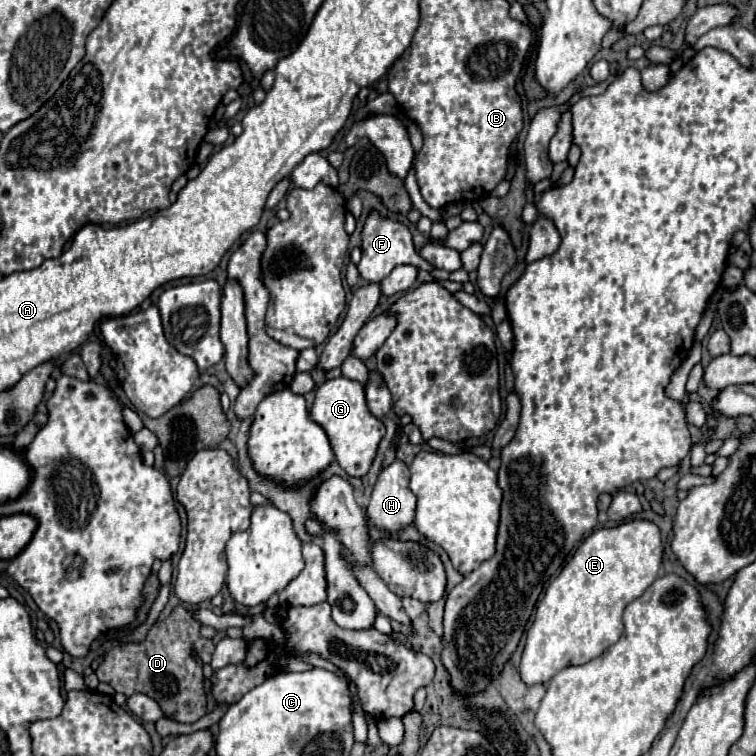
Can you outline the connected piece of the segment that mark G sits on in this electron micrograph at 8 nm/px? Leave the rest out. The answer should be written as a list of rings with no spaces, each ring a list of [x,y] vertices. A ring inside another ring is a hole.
[[[295,373],[291,389],[295,393],[315,391],[315,401],[311,407],[311,419],[317,421],[325,429],[337,463],[353,477],[365,475],[369,471],[373,459],[375,459],[379,441],[385,435],[385,425],[369,413],[369,407],[365,401],[365,387],[359,381],[347,379],[347,377],[329,379],[321,385],[317,385],[309,373]]]

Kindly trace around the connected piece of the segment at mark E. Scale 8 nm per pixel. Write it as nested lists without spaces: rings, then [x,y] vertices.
[[[633,519],[617,527],[603,527],[593,531],[575,551],[573,559],[561,569],[561,573],[547,587],[541,603],[535,611],[535,621],[527,631],[525,651],[521,657],[521,679],[527,685],[547,683],[555,673],[567,665],[581,665],[601,655],[623,633],[623,609],[645,593],[645,589],[657,579],[663,559],[661,531],[653,521]]]

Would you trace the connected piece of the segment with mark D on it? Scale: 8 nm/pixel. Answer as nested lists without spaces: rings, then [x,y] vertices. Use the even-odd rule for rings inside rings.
[[[179,605],[165,621],[149,629],[143,643],[111,649],[95,673],[99,681],[109,683],[117,693],[149,695],[161,705],[169,719],[177,719],[181,723],[195,723],[207,713],[203,665],[211,663],[211,655],[215,649],[215,643],[211,639],[201,637],[201,627],[203,625],[195,619],[195,611]]]

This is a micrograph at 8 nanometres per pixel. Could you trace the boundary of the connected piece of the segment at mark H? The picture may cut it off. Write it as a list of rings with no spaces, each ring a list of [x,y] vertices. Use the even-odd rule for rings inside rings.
[[[393,461],[379,473],[367,507],[367,519],[391,535],[413,523],[415,495],[409,489],[409,467],[403,461]]]

